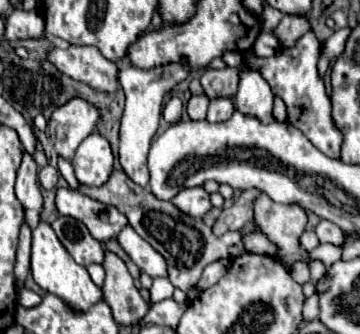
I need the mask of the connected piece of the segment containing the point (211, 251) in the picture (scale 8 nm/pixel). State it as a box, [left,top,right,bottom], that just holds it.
[80,170,244,292]

